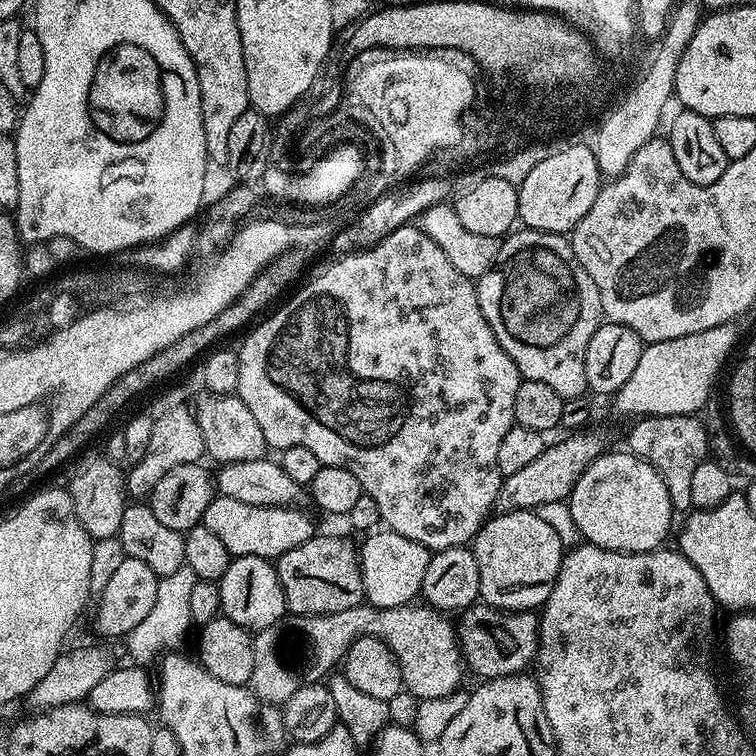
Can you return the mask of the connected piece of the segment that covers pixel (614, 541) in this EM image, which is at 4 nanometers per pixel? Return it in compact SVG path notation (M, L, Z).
M627 450L605 451L578 478L567 501L577 533L611 552L654 552L672 528L674 509L666 482L646 461Z

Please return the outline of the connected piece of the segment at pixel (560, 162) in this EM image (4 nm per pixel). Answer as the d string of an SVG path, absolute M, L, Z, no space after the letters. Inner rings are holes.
M572 144L561 152L541 155L540 160L518 185L519 223L534 232L571 233L576 223L594 206L602 187L596 153L584 144Z

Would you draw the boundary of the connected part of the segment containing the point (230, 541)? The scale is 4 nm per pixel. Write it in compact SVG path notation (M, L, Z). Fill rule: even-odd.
M217 495L206 506L203 524L211 530L230 550L232 557L257 556L263 560L275 561L286 550L294 550L294 546L302 546L314 535L311 520L297 507L263 508L250 506L246 502L238 502L234 498Z

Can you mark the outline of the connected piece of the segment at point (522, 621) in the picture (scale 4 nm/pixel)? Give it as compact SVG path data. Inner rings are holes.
M477 602L459 613L458 651L463 663L484 680L523 673L527 669L524 667L535 661L539 644L540 621L535 611L497 610L491 604Z

